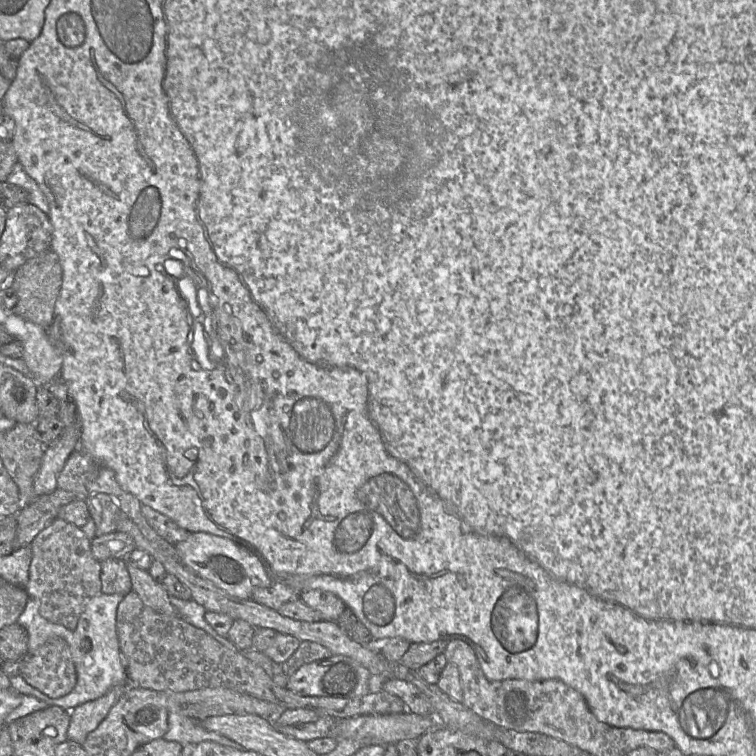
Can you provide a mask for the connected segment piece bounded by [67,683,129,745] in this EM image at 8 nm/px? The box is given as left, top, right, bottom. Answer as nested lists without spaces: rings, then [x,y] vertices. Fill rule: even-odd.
[[[129,683],[115,686],[100,698],[81,704],[71,710],[67,740],[82,745],[88,734],[94,731],[106,718],[112,706],[128,687]]]

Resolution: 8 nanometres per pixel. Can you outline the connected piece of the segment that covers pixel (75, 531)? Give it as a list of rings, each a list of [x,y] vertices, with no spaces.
[[[55,518],[32,540],[32,561],[25,590],[40,602],[40,615],[46,620],[75,630],[91,598],[102,593],[101,564],[91,551],[91,540],[82,528]]]

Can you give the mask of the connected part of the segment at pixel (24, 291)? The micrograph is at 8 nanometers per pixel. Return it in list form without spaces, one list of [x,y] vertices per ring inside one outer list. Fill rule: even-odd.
[[[51,248],[46,249],[19,267],[11,275],[8,284],[12,284],[18,294],[15,314],[47,330],[54,318],[62,286],[62,267],[58,255]]]

